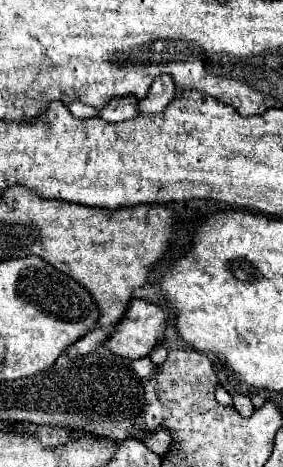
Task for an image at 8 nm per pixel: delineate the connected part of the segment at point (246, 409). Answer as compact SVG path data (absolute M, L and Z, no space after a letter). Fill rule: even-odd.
M235 394L233 396L233 406L237 408L237 412L239 414L243 414L245 418L249 418L251 414L253 414L253 404L251 404L251 398L249 396L245 396L245 394Z

